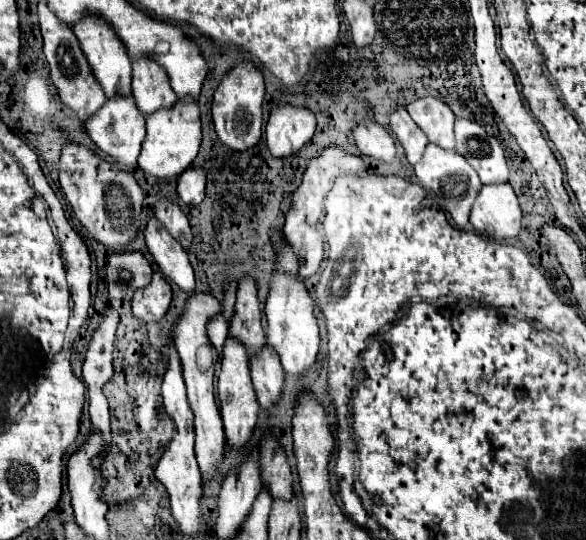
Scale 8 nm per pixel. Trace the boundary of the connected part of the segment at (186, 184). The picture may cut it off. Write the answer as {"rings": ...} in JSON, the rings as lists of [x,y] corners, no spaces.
{"rings":[[[195,167],[185,169],[177,181],[177,193],[181,201],[195,201],[195,205],[201,203],[205,197],[205,183],[207,177],[203,169],[195,169]]]}

